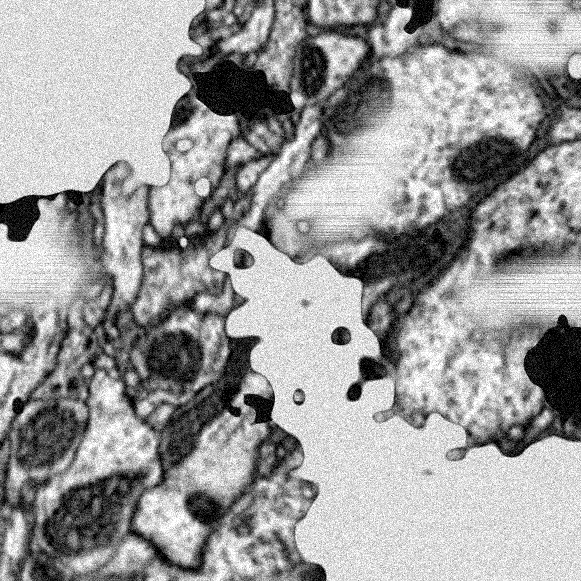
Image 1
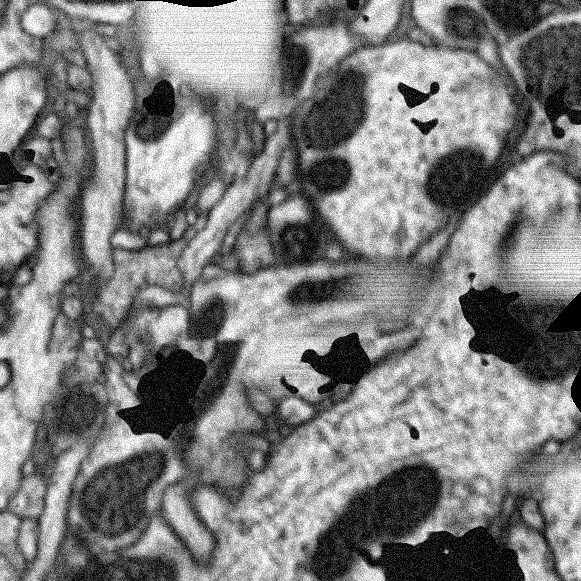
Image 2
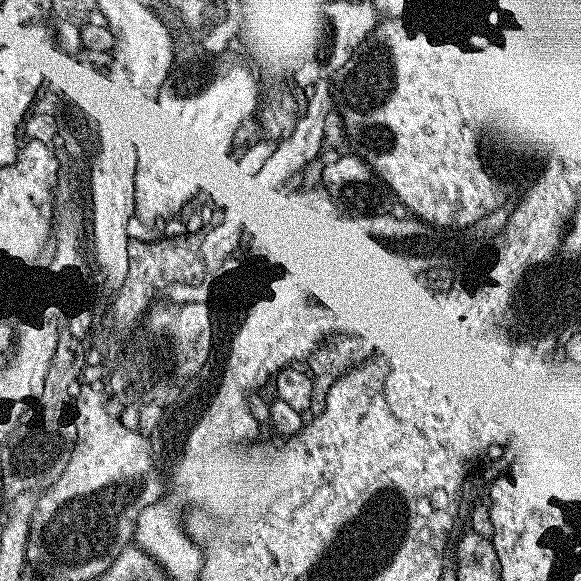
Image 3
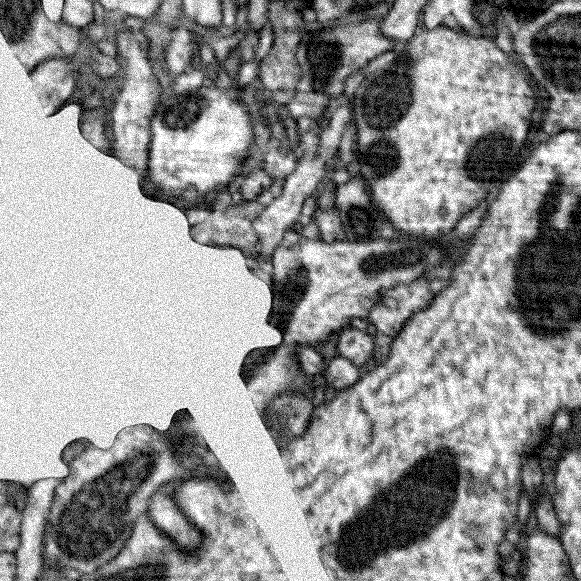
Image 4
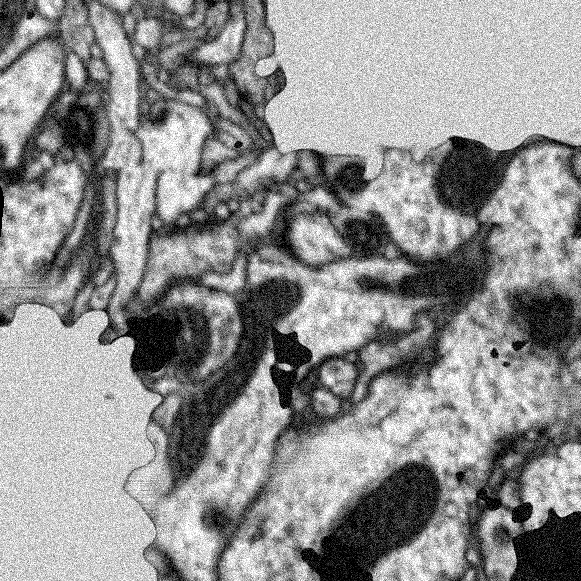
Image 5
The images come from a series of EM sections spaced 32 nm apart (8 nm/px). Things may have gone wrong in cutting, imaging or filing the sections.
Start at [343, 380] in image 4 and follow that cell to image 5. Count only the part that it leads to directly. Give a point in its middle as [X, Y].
[326, 403]

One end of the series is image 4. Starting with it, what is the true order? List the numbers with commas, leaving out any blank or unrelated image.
4, 2, 3, 1, 5

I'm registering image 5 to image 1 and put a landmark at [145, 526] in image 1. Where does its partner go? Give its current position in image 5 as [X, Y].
[162, 538]

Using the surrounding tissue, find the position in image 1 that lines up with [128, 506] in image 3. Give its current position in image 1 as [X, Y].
[132, 491]

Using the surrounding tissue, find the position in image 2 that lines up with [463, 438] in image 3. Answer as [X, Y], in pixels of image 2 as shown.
[518, 433]

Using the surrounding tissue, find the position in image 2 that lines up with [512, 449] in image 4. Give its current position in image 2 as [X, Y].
[497, 465]

